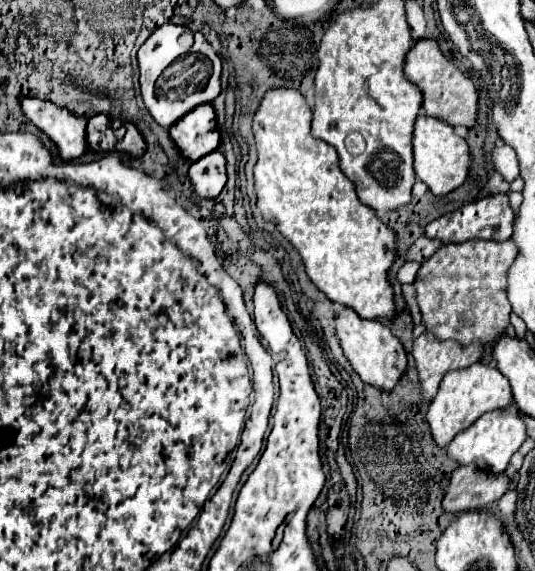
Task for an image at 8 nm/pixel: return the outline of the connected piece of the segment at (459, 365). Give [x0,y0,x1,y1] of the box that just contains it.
[411,333,483,403]

